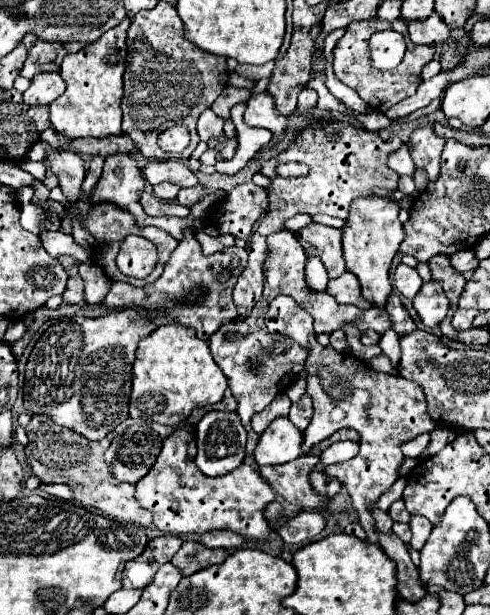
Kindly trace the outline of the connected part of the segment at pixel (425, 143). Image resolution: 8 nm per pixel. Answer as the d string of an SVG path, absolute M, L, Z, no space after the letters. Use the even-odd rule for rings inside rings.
M429 123L427 127L415 129L409 137L409 141L415 145L411 149L411 157L417 167L427 169L429 181L435 181L439 175L439 161L441 161L441 151L445 147L445 139L435 135L433 125Z

